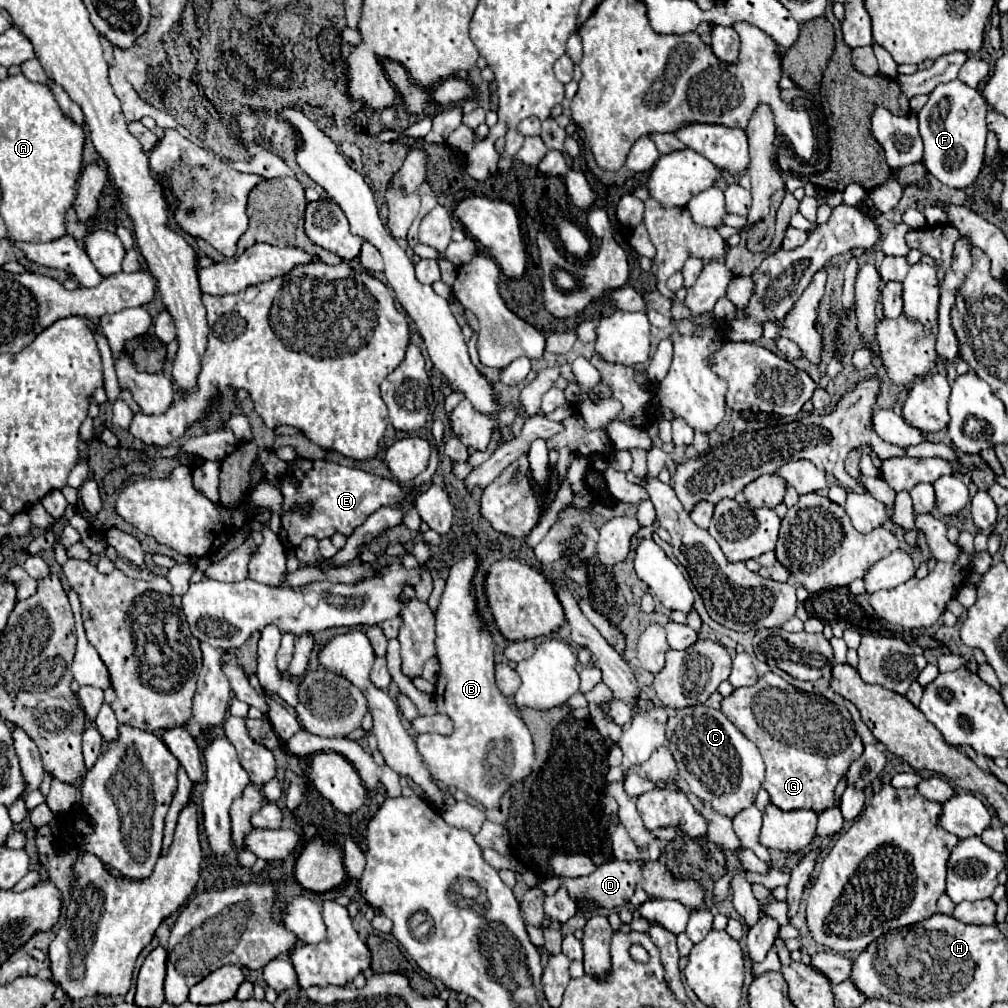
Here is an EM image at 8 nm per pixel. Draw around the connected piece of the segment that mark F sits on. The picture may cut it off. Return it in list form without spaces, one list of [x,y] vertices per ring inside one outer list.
[[[962,80],[938,84],[926,106],[918,112],[920,134],[924,140],[924,164],[932,176],[950,188],[970,186],[984,164],[984,144],[988,136],[986,128],[988,104],[978,88],[970,88]]]

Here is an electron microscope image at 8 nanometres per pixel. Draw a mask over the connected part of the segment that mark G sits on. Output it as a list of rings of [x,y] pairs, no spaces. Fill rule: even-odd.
[[[768,672],[754,686],[738,688],[730,696],[722,700],[720,710],[724,716],[748,738],[752,740],[766,764],[766,780],[764,790],[768,790],[772,804],[780,810],[814,810],[816,814],[834,806],[834,788],[838,780],[848,772],[850,764],[862,754],[862,742],[854,732],[852,718],[844,714],[834,702],[820,694],[808,694],[796,690],[792,684],[782,680],[780,676]]]

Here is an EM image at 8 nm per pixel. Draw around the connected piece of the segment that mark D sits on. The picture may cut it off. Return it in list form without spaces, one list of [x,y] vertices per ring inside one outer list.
[[[664,858],[650,860],[650,862],[608,860],[608,862],[600,864],[588,876],[582,876],[582,878],[558,878],[558,876],[552,876],[546,882],[542,882],[540,888],[544,890],[544,894],[554,894],[558,890],[558,886],[562,886],[562,884],[568,888],[568,892],[572,894],[572,898],[576,902],[578,900],[588,900],[588,902],[596,902],[602,908],[618,908],[618,906],[628,904],[628,900],[632,898],[636,888],[642,888],[648,894],[648,898],[652,898],[652,900],[664,900],[664,898],[678,900],[690,912],[700,910],[704,906],[704,902],[706,902],[706,890],[696,880],[682,880],[682,878],[674,876],[672,870],[670,870],[670,864]]]

